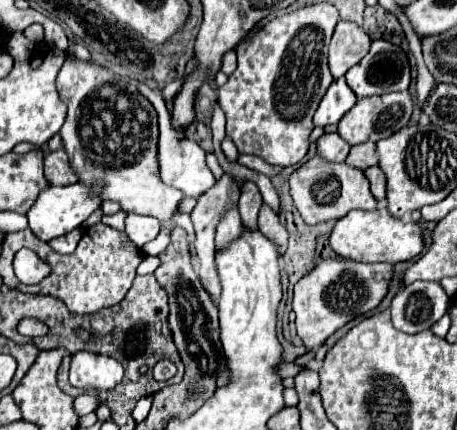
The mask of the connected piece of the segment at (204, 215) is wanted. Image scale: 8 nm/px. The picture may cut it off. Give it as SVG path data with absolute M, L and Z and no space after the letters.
M225 173L225 175L219 179L219 183L215 183L209 191L205 191L205 193L199 197L197 207L195 207L193 213L191 213L191 219L193 219L193 225L195 225L195 235L197 235L197 239L195 239L195 249L197 249L197 257L199 257L199 263L201 263L201 267L199 267L199 277L201 277L203 285L205 285L205 291L209 293L209 297L211 297L215 303L217 303L217 299L219 299L219 295L221 295L221 281L219 281L217 267L215 267L215 247L213 247L215 227L217 227L221 215L223 215L229 207L233 207L233 205L237 203L237 199L239 199L239 187L237 187L237 185L233 183L233 179Z

